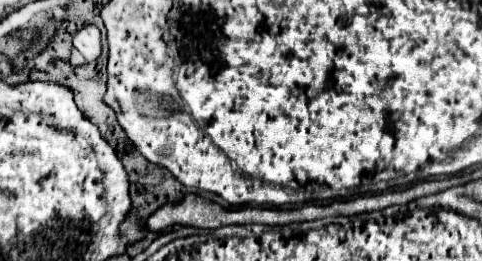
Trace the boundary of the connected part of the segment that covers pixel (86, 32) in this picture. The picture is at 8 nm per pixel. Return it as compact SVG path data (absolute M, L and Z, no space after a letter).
M83 25L77 33L73 33L73 47L89 61L95 63L101 53L101 33L95 25Z

